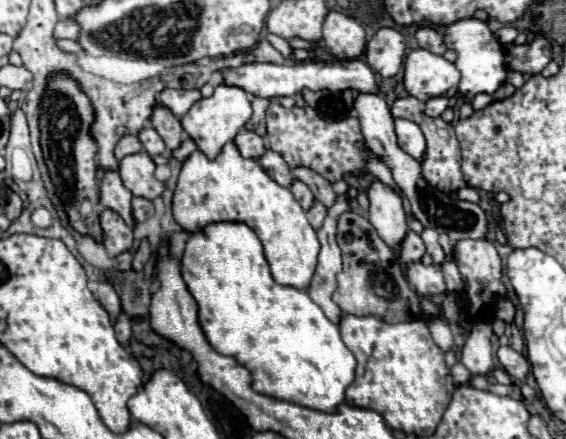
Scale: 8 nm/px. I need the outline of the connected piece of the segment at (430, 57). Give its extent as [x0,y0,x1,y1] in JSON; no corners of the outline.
[405,50,461,102]

